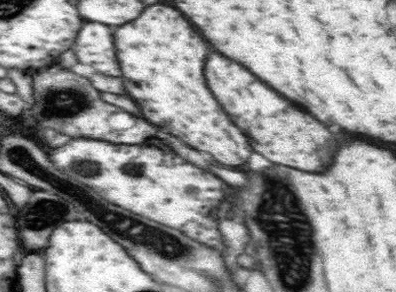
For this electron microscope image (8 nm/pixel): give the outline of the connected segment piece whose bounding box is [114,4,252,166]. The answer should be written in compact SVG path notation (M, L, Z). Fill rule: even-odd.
M164 4L146 6L144 12L136 20L116 28L114 46L116 46L118 64L122 70L124 88L130 94L130 98L140 106L142 116L146 120L150 120L156 126L166 128L168 134L178 136L182 142L190 144L192 148L212 154L222 164L240 166L248 160L252 152L248 138L240 132L238 126L234 126L234 122L226 116L226 112L214 100L212 92L206 86L204 60L208 56L208 46L178 10L174 10L172 6L164 6Z

